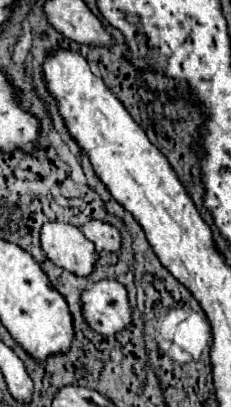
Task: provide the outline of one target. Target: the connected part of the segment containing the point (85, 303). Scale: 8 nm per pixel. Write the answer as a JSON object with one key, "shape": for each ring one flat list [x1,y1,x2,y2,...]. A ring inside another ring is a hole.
{"shape":[[116,280,94,282,88,290,80,292,82,318,98,334,110,336,130,324,128,294]]}

